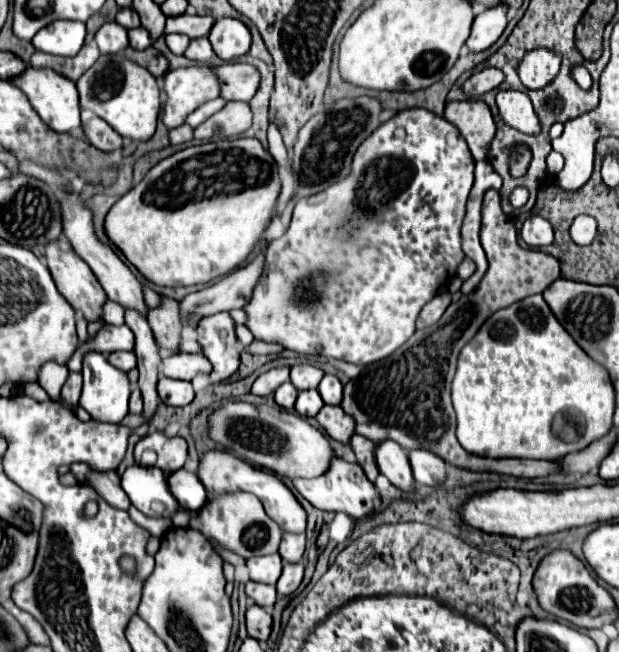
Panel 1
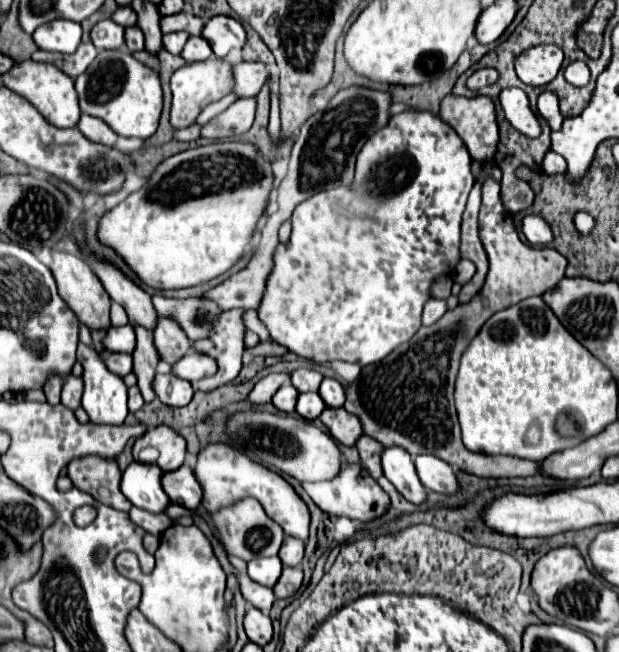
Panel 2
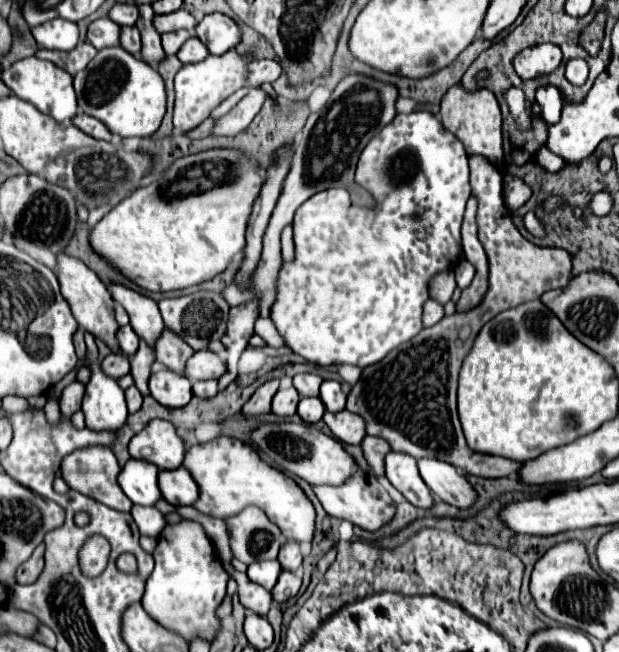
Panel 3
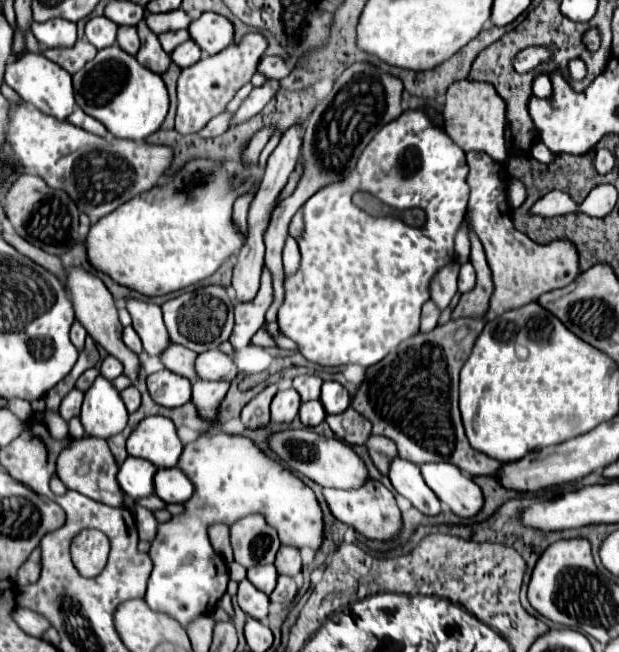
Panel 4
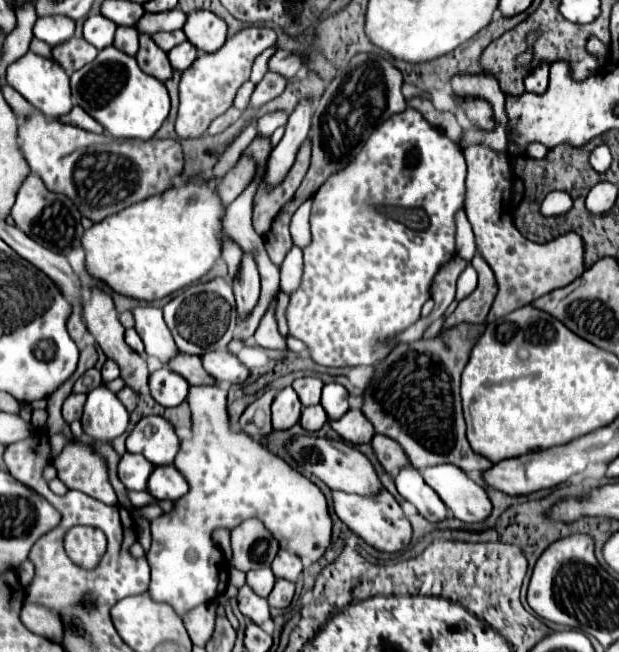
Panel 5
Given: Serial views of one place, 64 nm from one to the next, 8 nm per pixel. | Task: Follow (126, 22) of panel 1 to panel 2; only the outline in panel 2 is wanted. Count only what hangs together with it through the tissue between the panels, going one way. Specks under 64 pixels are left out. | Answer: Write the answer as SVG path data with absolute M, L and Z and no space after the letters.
M120 6L120 8L114 12L112 20L118 22L120 26L128 28L128 26L136 26L136 20L138 20L138 18L136 18L136 12L134 12L130 6Z

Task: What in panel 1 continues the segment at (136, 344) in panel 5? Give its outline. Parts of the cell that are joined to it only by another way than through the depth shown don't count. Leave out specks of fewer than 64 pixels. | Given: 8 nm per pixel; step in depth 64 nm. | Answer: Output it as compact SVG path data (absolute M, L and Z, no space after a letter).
M104 324L94 338L88 338L86 342L82 342L76 352L72 354L72 358L68 360L68 370L81 372L82 356L88 352L102 352L102 354L110 354L114 350L132 350L134 348L134 334L132 330L122 324L122 326L110 326Z

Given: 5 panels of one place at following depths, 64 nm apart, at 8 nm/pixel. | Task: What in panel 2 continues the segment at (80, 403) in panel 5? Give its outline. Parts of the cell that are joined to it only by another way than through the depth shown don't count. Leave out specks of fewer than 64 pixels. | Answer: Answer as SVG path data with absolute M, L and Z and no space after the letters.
M70 374L64 382L64 388L62 388L62 404L70 410L76 410L80 406L80 398L82 398L82 378Z

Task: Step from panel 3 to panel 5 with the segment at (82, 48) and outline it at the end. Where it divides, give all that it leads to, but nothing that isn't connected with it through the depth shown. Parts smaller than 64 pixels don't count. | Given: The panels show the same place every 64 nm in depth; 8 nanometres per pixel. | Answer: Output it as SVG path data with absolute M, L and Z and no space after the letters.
M72 38L62 46L54 46L52 48L52 58L54 62L58 62L68 74L80 70L84 64L92 62L96 58L98 50L88 44L84 38Z

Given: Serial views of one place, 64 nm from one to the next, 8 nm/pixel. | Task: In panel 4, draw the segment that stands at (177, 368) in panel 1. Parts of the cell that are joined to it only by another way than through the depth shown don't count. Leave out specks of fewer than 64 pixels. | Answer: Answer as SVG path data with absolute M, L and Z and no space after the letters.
M206 350L198 354L194 370L200 380L228 380L230 382L238 374L232 358L228 358L220 350Z

